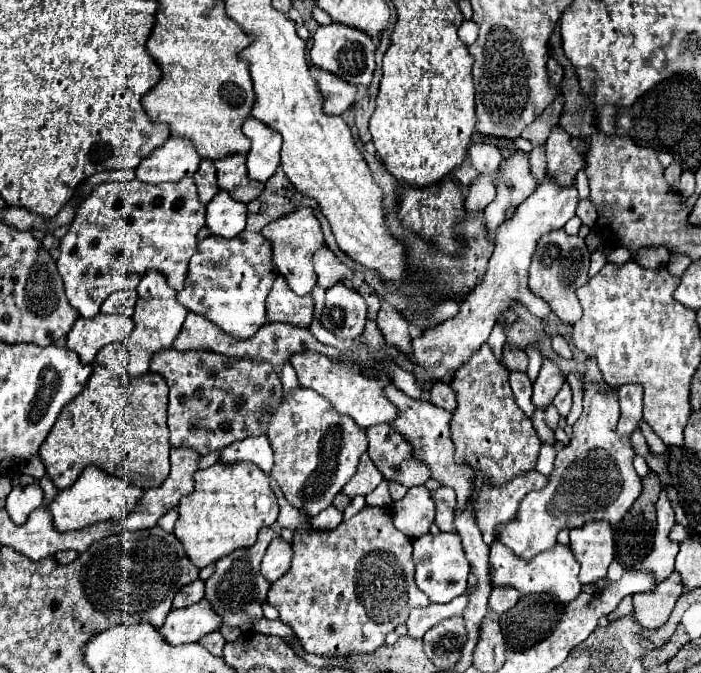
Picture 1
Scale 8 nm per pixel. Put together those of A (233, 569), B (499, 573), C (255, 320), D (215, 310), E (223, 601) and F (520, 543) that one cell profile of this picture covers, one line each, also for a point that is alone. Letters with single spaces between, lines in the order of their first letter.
A E
B
C D
F

